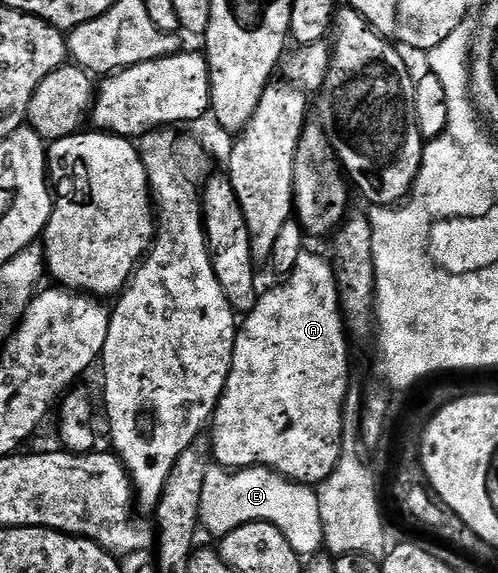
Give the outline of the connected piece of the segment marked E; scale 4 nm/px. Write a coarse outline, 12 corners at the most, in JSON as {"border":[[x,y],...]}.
{"border":[[261,465],[209,469],[200,513],[225,531],[273,522],[324,546],[317,491]]}

